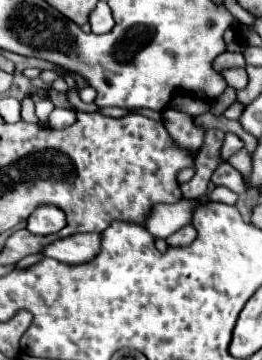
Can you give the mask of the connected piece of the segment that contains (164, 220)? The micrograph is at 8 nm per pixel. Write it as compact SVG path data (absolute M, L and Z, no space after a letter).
M182 199L180 203L174 205L160 203L158 207L154 207L154 211L150 211L144 225L156 239L166 239L174 231L190 223L192 209L195 209L196 205L199 205L199 202L190 199Z

